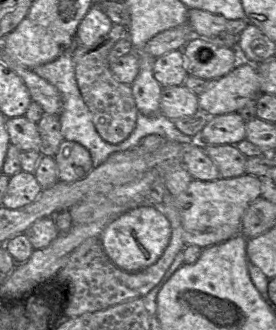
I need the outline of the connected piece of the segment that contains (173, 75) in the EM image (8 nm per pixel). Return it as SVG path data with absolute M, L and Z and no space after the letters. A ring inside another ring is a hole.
M173 50L155 58L153 74L162 88L183 85L188 76L183 50Z

